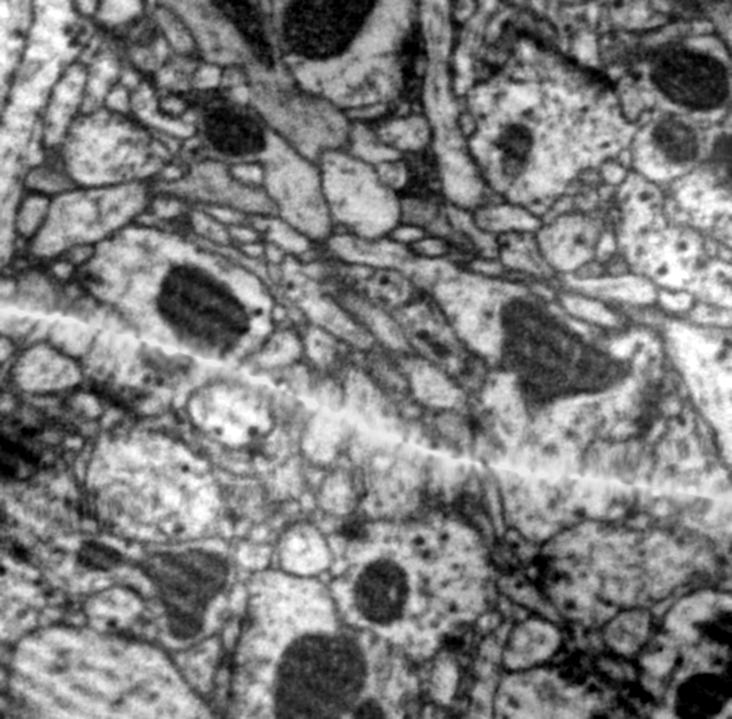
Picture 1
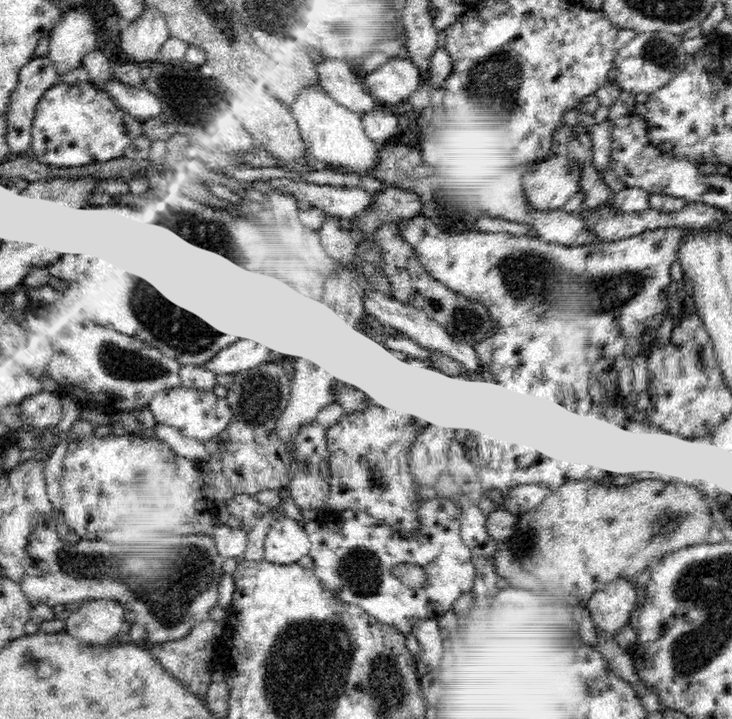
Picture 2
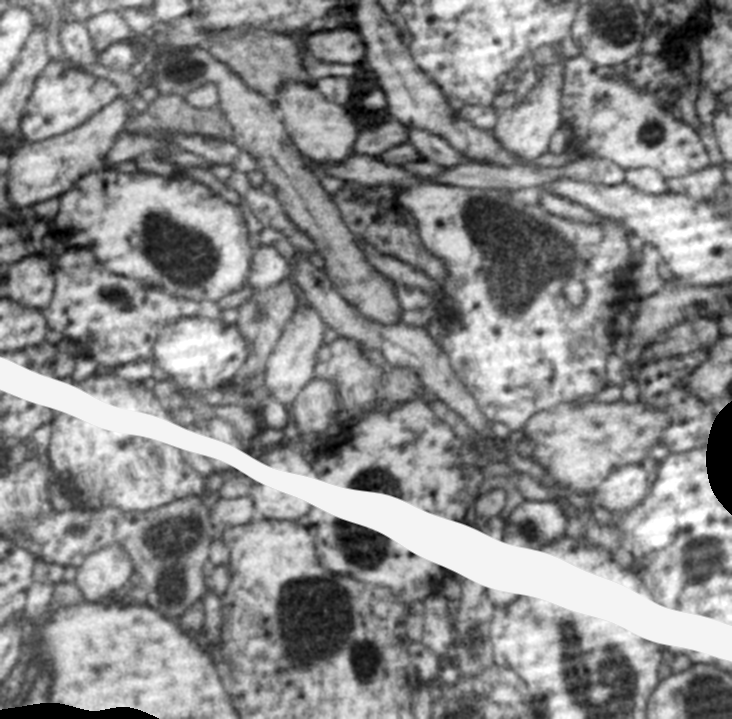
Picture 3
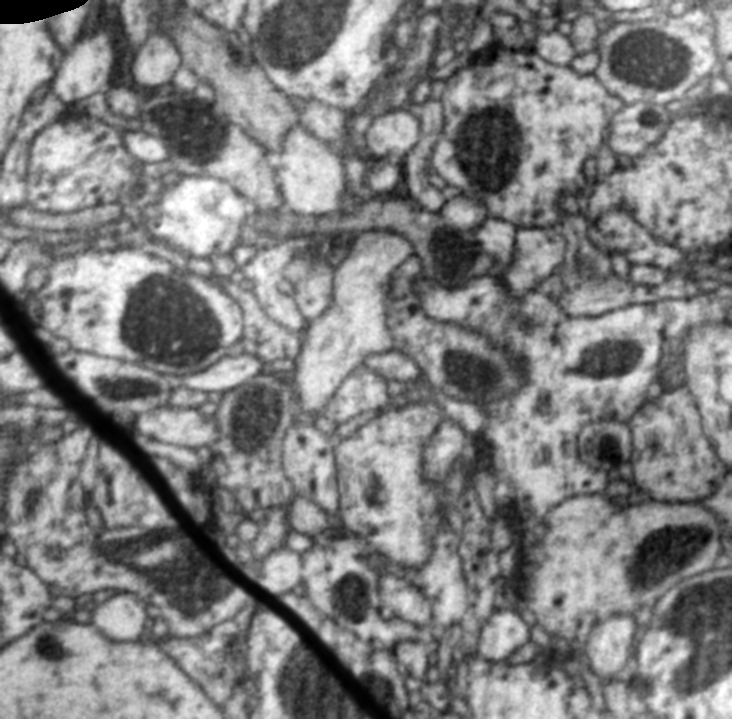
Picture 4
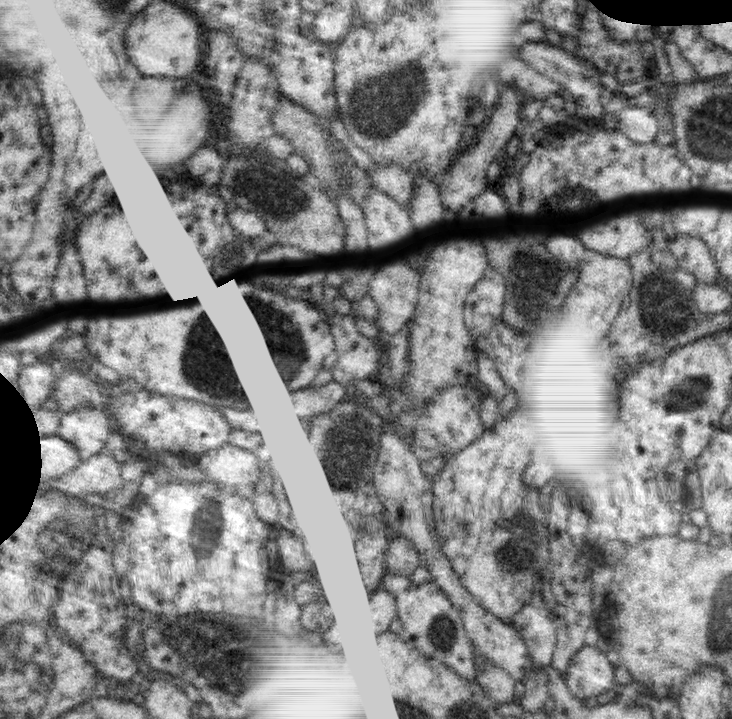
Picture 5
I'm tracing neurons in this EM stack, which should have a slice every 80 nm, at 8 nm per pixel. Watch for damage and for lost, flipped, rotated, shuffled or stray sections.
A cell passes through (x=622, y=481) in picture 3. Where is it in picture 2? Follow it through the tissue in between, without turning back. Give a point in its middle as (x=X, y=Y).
(x=611, y=605)

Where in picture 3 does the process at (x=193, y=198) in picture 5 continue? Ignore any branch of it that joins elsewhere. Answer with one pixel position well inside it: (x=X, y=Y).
(x=64, y=98)

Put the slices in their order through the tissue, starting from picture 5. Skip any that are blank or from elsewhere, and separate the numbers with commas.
5, 4, 2, 1, 3

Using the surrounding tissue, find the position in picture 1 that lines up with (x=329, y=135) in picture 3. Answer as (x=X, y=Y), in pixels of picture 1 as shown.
(x=375, y=221)

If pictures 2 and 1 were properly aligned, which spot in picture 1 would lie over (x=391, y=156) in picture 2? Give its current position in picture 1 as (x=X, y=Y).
(x=408, y=204)

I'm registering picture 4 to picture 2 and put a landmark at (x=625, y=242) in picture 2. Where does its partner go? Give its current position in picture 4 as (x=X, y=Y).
(x=612, y=316)

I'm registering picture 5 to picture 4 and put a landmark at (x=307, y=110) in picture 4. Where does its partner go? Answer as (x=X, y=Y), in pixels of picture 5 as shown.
(x=392, y=189)

